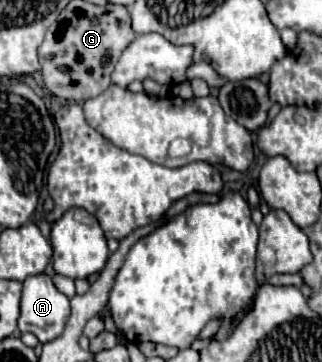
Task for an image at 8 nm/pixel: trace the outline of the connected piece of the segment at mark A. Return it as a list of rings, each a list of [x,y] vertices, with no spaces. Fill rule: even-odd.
[[[36,274],[24,280],[20,310],[20,332],[32,332],[44,344],[62,334],[70,316],[70,302],[56,290],[50,276]]]

